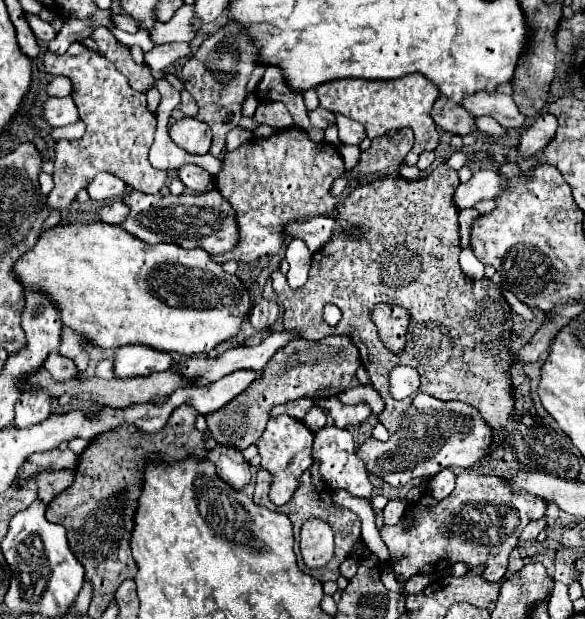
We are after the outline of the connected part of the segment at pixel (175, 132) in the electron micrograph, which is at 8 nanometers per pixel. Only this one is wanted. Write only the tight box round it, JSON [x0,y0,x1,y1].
[169,117,211,155]

